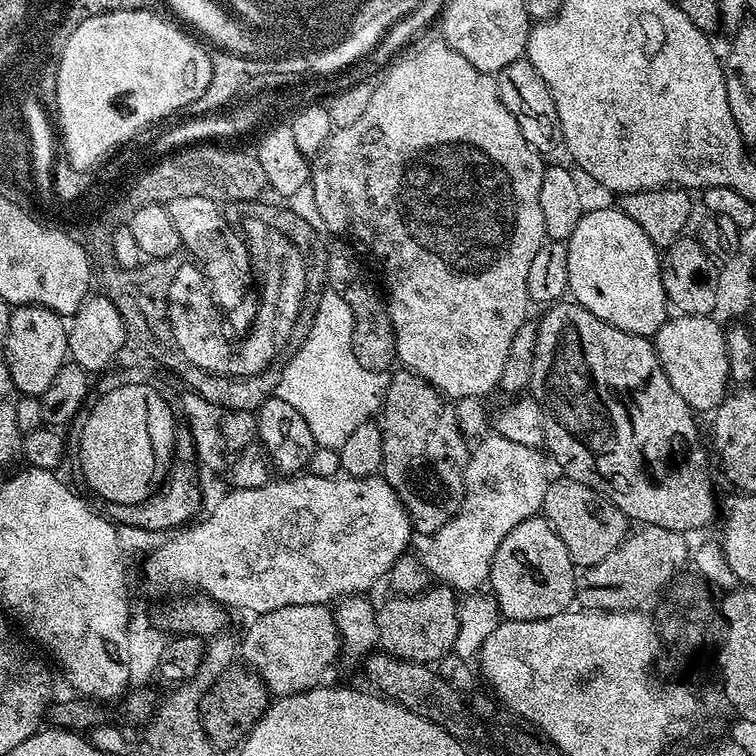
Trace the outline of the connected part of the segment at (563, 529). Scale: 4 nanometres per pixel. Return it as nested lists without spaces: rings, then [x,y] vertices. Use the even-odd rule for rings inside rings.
[[[563,474],[557,477],[549,481],[541,511],[544,518],[551,522],[552,529],[562,538],[573,564],[583,570],[602,562],[602,558],[607,558],[609,554],[614,554],[614,550],[618,550],[629,533],[630,522],[596,488]]]

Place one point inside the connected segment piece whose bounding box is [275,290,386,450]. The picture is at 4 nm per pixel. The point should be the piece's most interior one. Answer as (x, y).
(335, 401)

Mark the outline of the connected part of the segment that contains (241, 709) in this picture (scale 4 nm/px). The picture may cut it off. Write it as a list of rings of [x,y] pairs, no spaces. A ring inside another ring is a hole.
[[[233,666],[227,668],[210,686],[210,690],[204,694],[204,701],[200,704],[200,721],[202,730],[206,730],[206,738],[210,738],[212,745],[221,753],[239,749],[245,738],[254,730],[254,726],[262,718],[262,714],[267,710],[270,703],[270,693],[268,687],[262,683],[260,677],[255,672],[244,666]]]

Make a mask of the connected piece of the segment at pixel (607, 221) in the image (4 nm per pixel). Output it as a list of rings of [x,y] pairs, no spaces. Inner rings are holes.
[[[619,207],[585,212],[574,226],[574,234],[567,240],[568,245],[568,292],[571,299],[582,305],[590,314],[594,314],[602,322],[614,326],[618,330],[626,330],[630,334],[655,337],[664,321],[669,319],[670,305],[664,296],[664,287],[660,277],[662,256],[656,244],[646,238],[646,230],[634,222]]]

